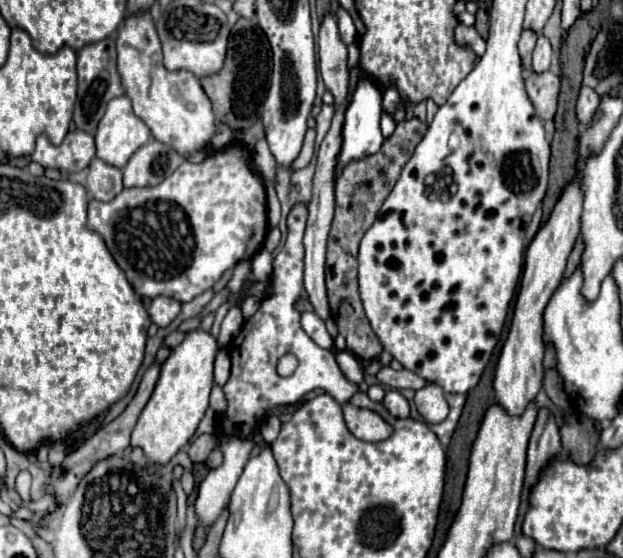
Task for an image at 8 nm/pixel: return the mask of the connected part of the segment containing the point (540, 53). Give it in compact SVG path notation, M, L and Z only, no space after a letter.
M538 34L536 40L536 48L534 48L534 56L532 56L532 70L534 72L544 72L550 68L550 60L552 60L552 46L550 40L544 34Z

